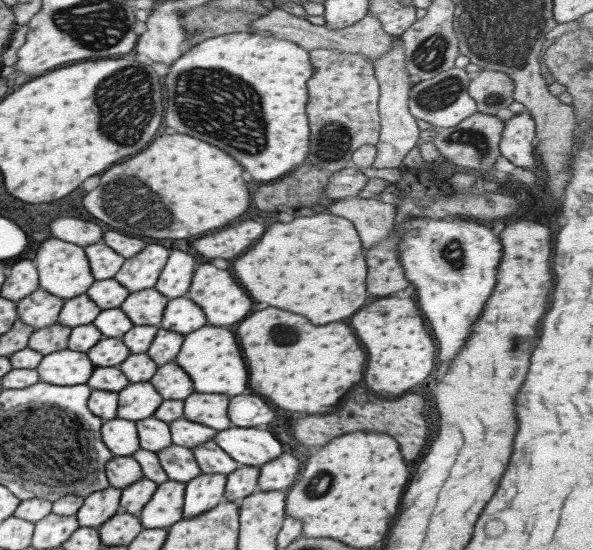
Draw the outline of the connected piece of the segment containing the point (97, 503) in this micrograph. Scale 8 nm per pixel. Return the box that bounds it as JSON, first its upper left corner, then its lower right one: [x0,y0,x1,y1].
[75,486,121,529]

